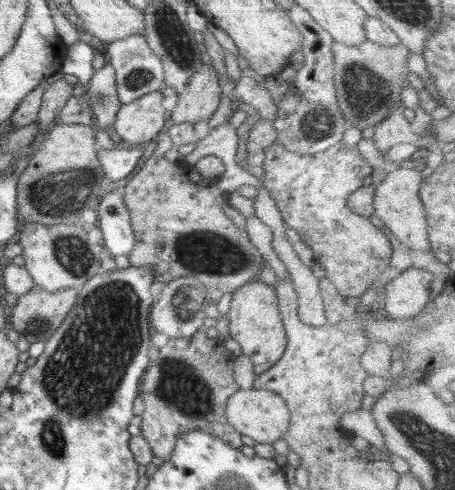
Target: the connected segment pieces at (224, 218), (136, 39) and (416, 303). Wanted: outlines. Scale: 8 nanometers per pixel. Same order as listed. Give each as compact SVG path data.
M149 152L147 153L147 160L145 160L144 166L142 166L140 171L125 184L124 195L121 196L125 202L128 212L130 213L131 225L135 232L135 247L127 254L130 265L152 270L152 272L154 272L154 277L152 278L154 278L154 282L156 283L166 284L166 282L172 282L172 280L178 280L178 278L197 278L198 280L201 280L202 286L204 286L206 291L210 293L210 304L218 303L222 297L227 294L227 292L234 292L238 290L238 287L244 286L246 282L259 280L258 276L260 271L262 271L264 262L268 264L267 260L262 258L258 249L250 243L246 230L245 232L240 231L240 229L234 225L232 219L224 213L222 206L224 203L228 203L231 193L228 191L223 192L218 189L217 182L219 180L220 177L206 178L200 176L200 174L196 172L195 165L187 163L184 159L180 159L180 161L177 162L170 162L164 156L156 156L154 153Z
M144 35L127 36L109 42L101 48L106 54L107 61L114 67L117 95L122 105L127 105L144 94L156 92L164 87L164 70L161 60L149 47Z
M410 267L385 286L384 310L388 318L412 319L430 300L433 276L425 269Z

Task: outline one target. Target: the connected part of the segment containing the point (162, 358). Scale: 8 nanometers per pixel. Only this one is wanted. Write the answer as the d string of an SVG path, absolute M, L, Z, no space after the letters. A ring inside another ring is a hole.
M205 327L201 328L192 338L169 338L168 344L158 352L159 358L150 363L148 370L142 378L141 393L145 404L143 421L141 422L141 435L148 441L151 451L164 461L171 457L179 434L192 429L202 429L221 438L233 449L242 450L244 443L240 439L241 434L228 422L225 409L229 398L238 389L233 373L228 370L232 368L235 357L225 349L225 342L220 338L212 339L206 336Z

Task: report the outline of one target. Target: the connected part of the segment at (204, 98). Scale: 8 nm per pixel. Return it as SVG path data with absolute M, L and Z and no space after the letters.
M202 62L196 74L178 92L179 101L173 108L171 118L174 123L194 125L209 120L216 112L221 99L221 87L212 66Z

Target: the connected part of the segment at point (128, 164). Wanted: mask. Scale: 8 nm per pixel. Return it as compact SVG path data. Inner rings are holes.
M119 145L115 149L103 149L98 147L97 157L102 165L105 177L112 180L122 180L132 170L137 168L138 160L146 152L136 146Z

